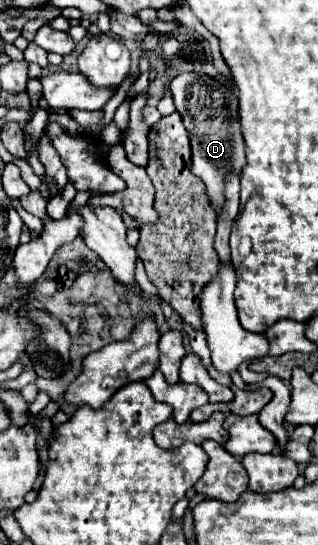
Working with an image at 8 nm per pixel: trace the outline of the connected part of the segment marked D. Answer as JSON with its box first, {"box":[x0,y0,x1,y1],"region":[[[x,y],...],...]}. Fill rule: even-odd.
{"box":[169,73,245,215],"region":[[[179,73],[169,85],[177,111],[183,117],[189,141],[193,147],[191,173],[205,183],[209,203],[217,215],[225,207],[225,179],[233,173],[241,175],[245,167],[245,141],[239,123],[239,97],[233,89],[219,83],[209,75]]]}

